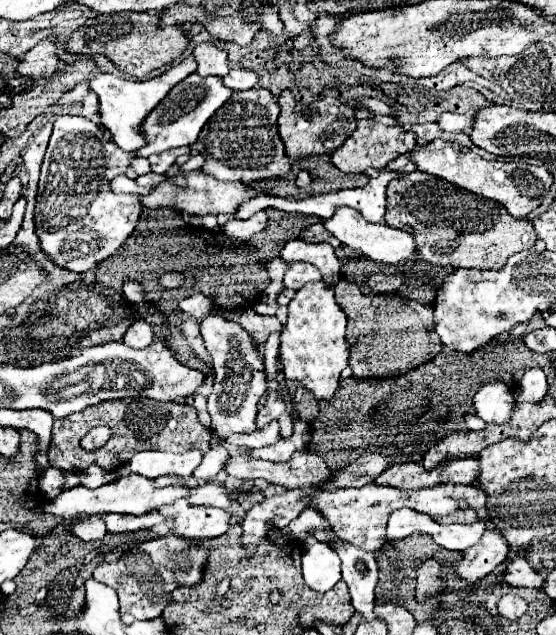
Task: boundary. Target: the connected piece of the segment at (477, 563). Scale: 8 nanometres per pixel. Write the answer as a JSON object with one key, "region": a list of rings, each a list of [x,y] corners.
{"region":[[[488,529],[482,541],[474,547],[468,547],[462,553],[462,559],[456,561],[456,575],[468,583],[476,583],[484,575],[492,573],[506,559],[508,559],[508,543],[504,543],[500,531]]]}

